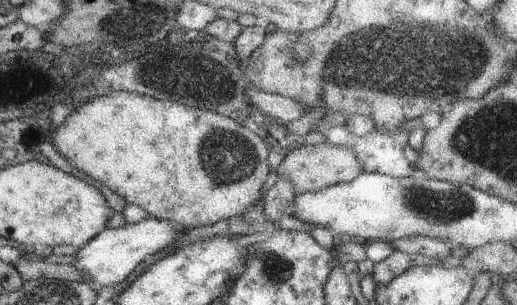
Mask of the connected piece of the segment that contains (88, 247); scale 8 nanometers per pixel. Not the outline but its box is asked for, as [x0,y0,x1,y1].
[73,217,188,289]

